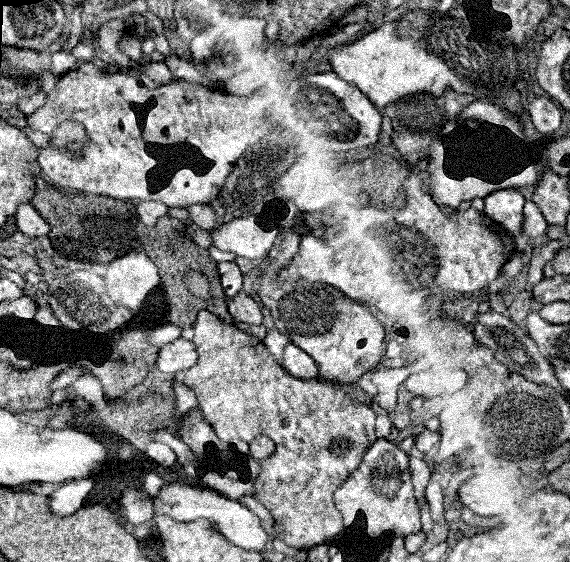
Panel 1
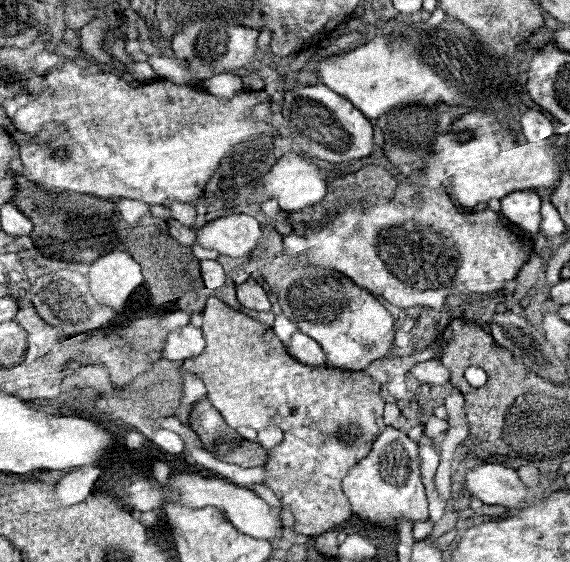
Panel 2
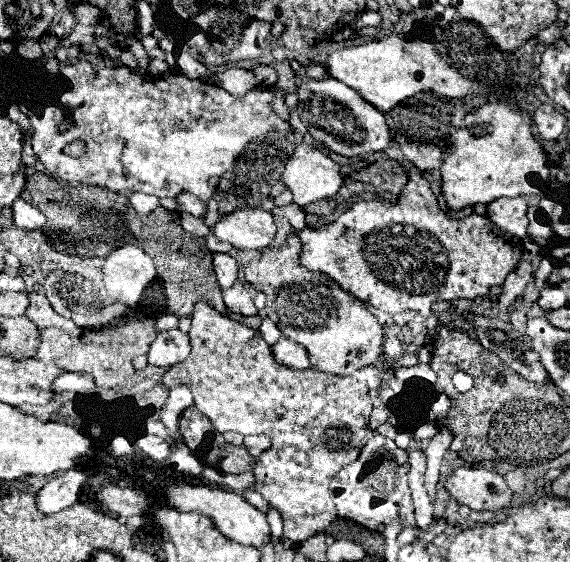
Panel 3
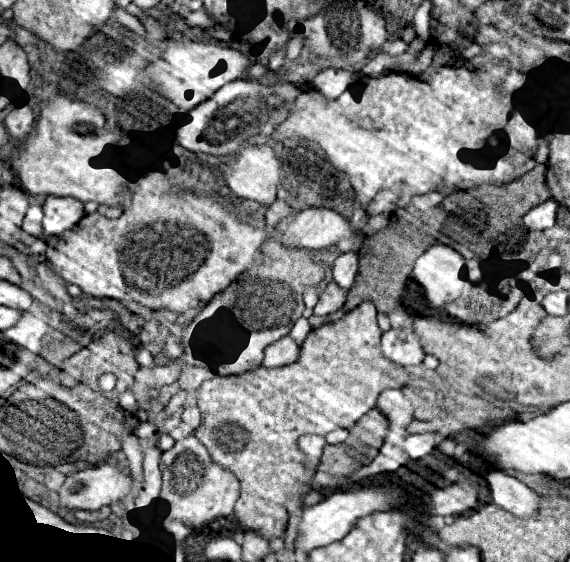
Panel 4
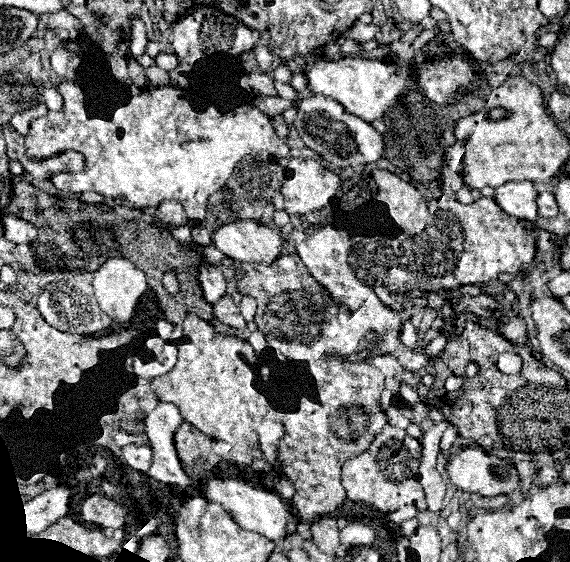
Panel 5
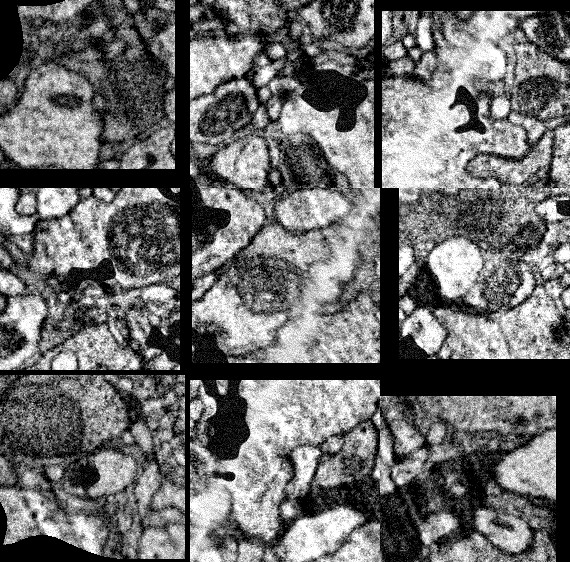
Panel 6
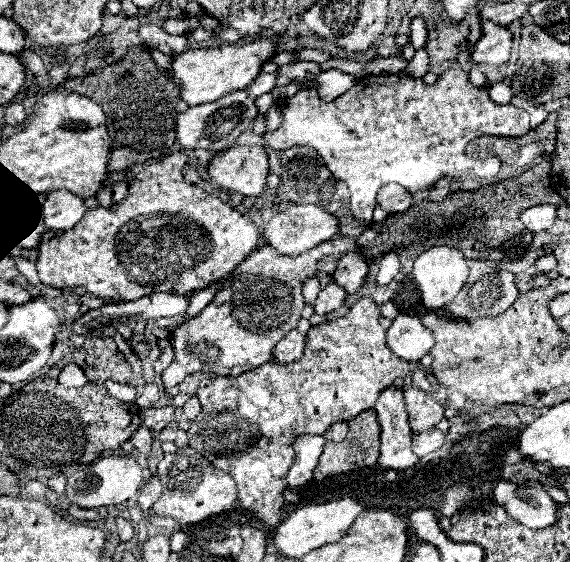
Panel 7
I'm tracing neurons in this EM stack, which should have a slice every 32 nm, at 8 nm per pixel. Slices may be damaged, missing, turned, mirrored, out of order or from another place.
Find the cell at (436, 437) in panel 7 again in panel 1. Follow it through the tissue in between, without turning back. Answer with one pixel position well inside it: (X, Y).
(159, 452)

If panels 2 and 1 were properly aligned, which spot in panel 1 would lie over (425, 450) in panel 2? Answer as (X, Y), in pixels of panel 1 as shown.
(417, 463)

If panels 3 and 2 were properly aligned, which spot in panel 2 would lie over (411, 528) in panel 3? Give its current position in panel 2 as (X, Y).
(424, 522)

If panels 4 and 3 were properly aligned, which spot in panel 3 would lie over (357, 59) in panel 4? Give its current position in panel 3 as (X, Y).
(212, 59)

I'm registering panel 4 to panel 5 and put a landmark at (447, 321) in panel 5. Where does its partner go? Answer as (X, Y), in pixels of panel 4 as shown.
(132, 334)

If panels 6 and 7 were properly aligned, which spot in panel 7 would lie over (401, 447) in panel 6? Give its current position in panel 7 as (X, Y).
(419, 419)

